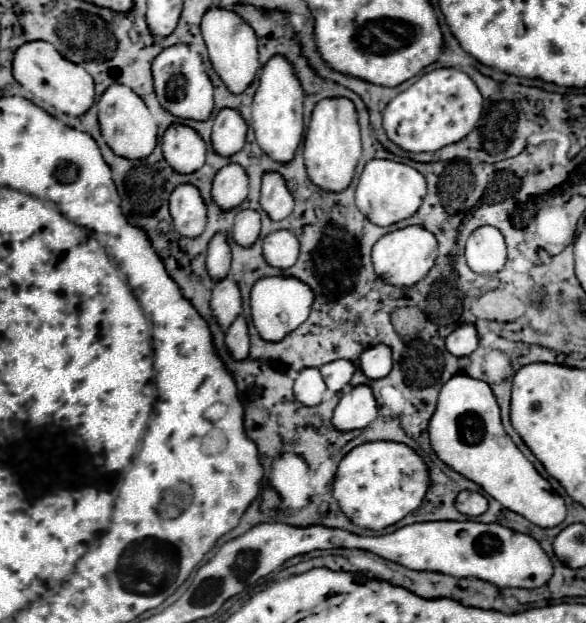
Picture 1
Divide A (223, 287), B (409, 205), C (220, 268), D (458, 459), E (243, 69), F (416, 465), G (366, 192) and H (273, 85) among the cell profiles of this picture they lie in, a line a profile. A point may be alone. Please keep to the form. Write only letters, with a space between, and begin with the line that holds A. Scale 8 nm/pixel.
A
B G
C
D
E
F
H

